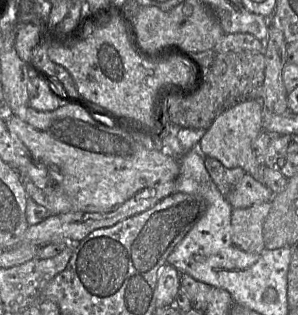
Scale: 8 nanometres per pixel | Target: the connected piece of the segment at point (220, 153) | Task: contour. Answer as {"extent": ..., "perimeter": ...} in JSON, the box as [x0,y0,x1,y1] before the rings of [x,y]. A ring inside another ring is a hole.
{"extent":[199,99,263,183],"perimeter":[[[249,99],[236,104],[221,113],[207,129],[206,133],[199,141],[199,151],[204,156],[209,156],[220,161],[227,168],[242,168],[257,181],[263,183],[262,158],[258,158],[253,151],[253,142],[262,129],[263,107],[259,99]]]}

